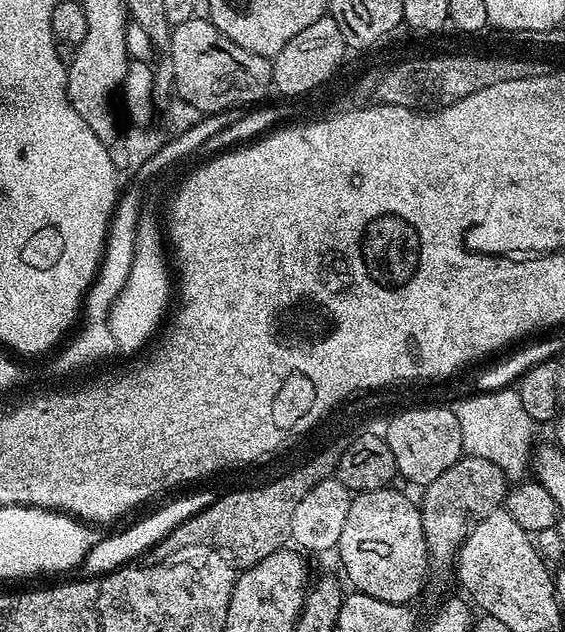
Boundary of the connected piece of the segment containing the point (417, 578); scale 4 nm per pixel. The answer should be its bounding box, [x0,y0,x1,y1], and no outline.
[337,488,429,606]

